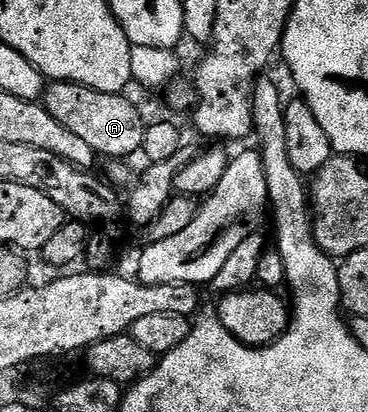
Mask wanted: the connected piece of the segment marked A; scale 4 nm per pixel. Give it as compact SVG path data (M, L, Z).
M55 80L45 85L43 103L47 114L59 122L71 134L83 138L87 146L98 157L129 158L137 156L143 146L143 134L147 127L147 120L141 117L141 112L128 100L128 95L116 92L100 92L91 90L82 84L72 84L66 80Z

